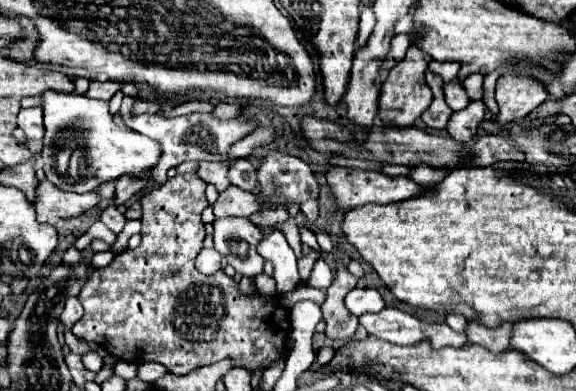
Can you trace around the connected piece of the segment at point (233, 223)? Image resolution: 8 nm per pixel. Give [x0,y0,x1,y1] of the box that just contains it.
[214,217,264,277]

